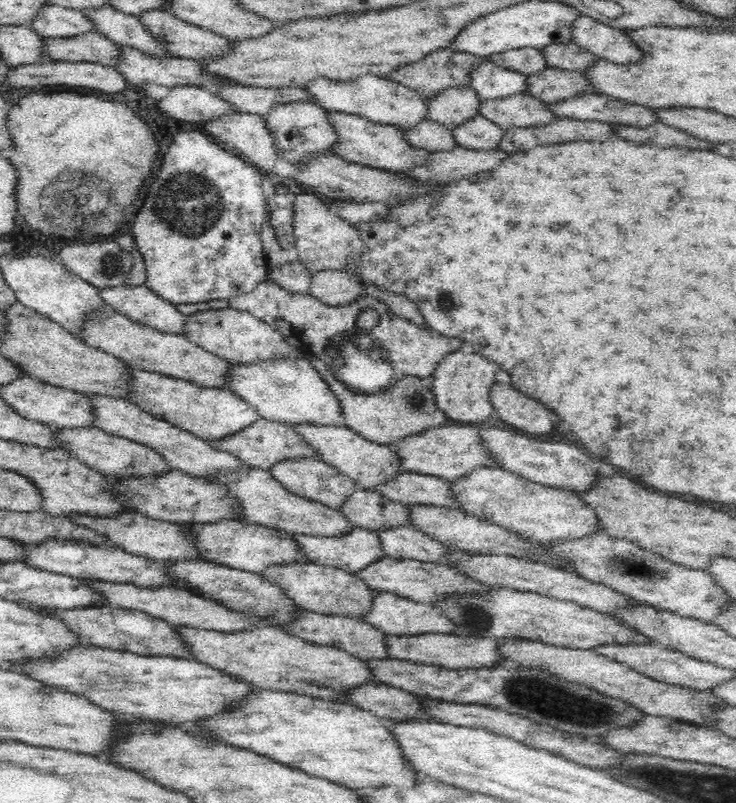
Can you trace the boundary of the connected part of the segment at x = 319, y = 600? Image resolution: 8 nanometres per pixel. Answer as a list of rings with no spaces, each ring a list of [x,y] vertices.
[[[316,563],[270,567],[262,574],[266,579],[278,583],[288,593],[288,596],[298,603],[299,608],[318,614],[338,615],[354,620],[365,620],[366,616],[374,610],[374,600],[380,593],[380,591],[370,587],[356,573]]]

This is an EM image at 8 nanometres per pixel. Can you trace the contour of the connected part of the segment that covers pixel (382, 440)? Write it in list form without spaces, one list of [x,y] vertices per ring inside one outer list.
[[[308,356],[307,360],[342,401],[347,428],[358,432],[370,442],[394,447],[396,444],[404,442],[406,438],[422,435],[430,428],[442,427],[451,423],[443,410],[437,407],[431,389],[423,386],[418,378],[403,377],[394,386],[390,386],[388,391],[376,395],[362,395],[348,389],[319,358]]]

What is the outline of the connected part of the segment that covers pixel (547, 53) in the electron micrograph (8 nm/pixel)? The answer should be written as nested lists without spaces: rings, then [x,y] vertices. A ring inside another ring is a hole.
[[[560,43],[549,44],[541,48],[547,67],[565,68],[582,72],[587,66],[598,60],[596,56],[576,44]]]

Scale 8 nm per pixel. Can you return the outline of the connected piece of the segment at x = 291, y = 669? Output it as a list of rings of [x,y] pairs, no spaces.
[[[262,625],[237,634],[186,627],[178,627],[178,631],[193,648],[194,658],[262,689],[351,703],[350,692],[354,688],[380,683],[367,660],[338,647],[312,643],[280,627]]]

